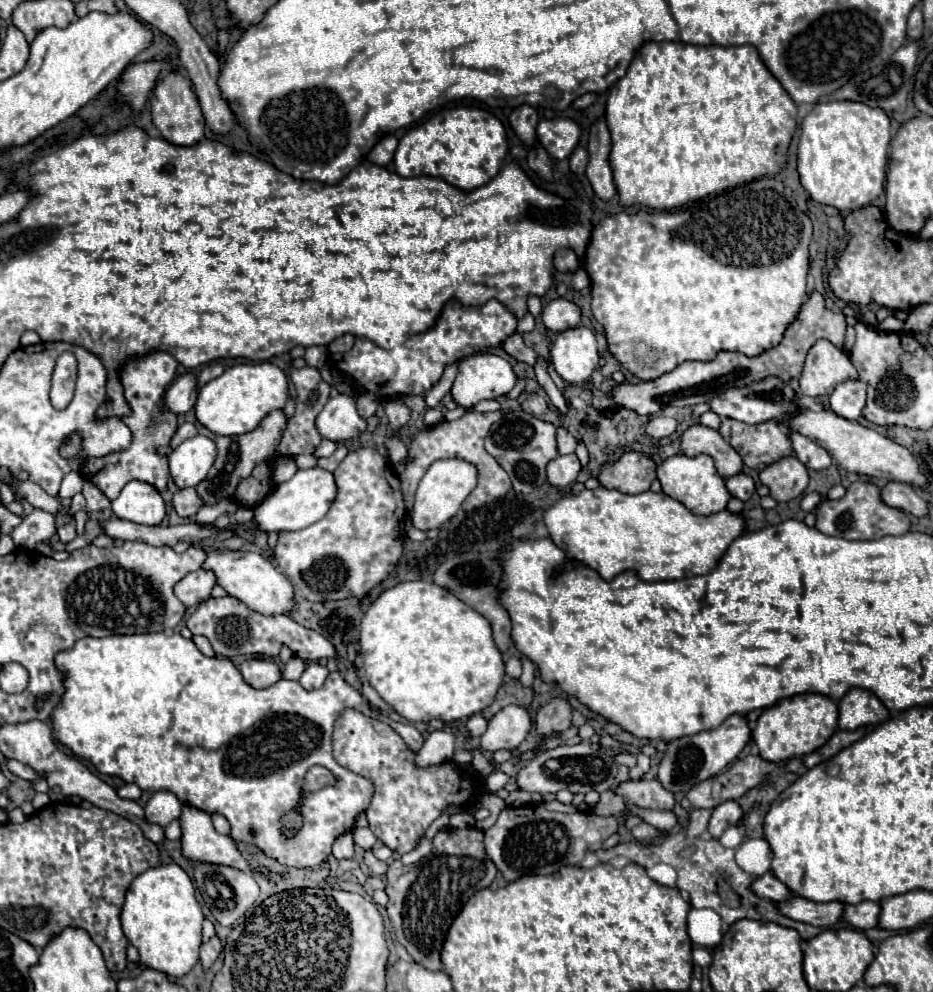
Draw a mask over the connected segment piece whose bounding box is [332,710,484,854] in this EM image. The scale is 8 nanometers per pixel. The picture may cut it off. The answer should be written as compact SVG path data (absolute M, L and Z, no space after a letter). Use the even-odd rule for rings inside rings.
M344 710L344 714L336 720L332 744L334 744L334 758L340 766L368 778L374 784L374 798L372 798L370 808L366 810L368 826L378 840L382 840L390 850L394 850L398 854L414 850L418 846L420 838L424 836L426 828L440 814L448 812L450 808L466 806L470 802L476 804L478 794L484 792L482 776L478 776L478 774L470 776L458 768L454 768L452 762L440 762L440 764L434 764L428 768L416 768L416 752L404 744L400 734L396 734L388 724L368 718L356 710Z

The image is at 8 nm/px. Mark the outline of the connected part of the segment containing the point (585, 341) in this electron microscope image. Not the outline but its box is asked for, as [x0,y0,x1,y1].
[550,326,600,384]

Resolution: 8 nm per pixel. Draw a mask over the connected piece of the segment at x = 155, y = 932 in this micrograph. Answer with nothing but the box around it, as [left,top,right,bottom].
[122,864,202,976]

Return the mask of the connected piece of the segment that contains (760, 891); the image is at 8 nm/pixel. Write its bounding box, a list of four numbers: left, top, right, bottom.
[752,874,794,902]

